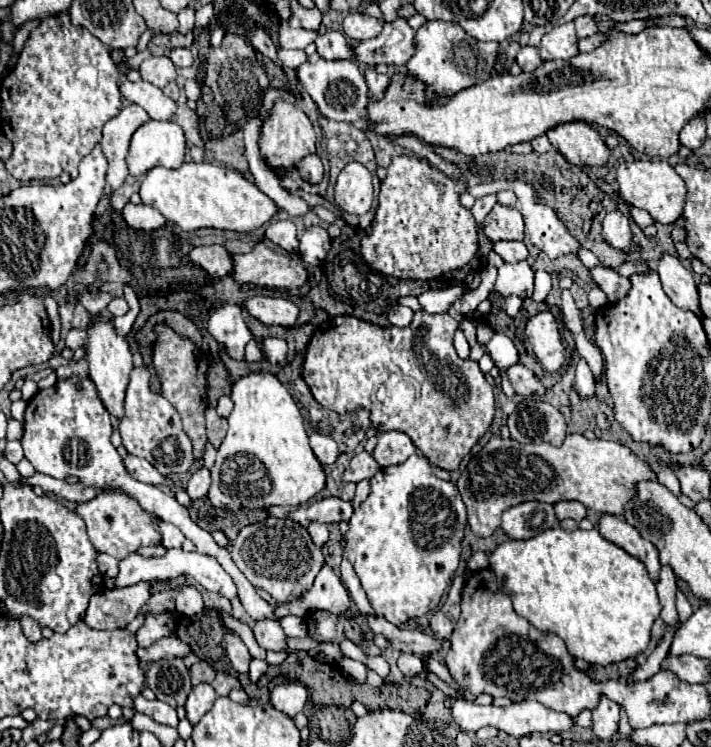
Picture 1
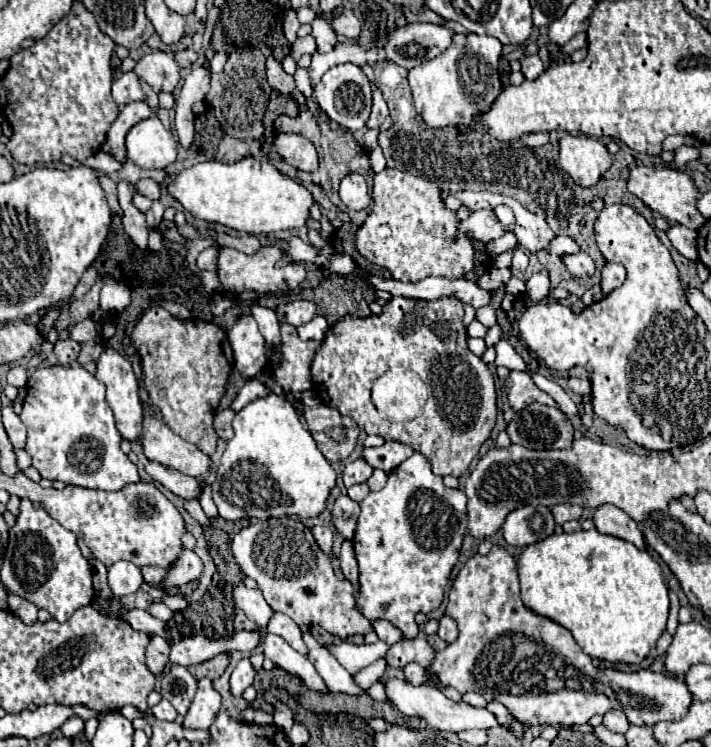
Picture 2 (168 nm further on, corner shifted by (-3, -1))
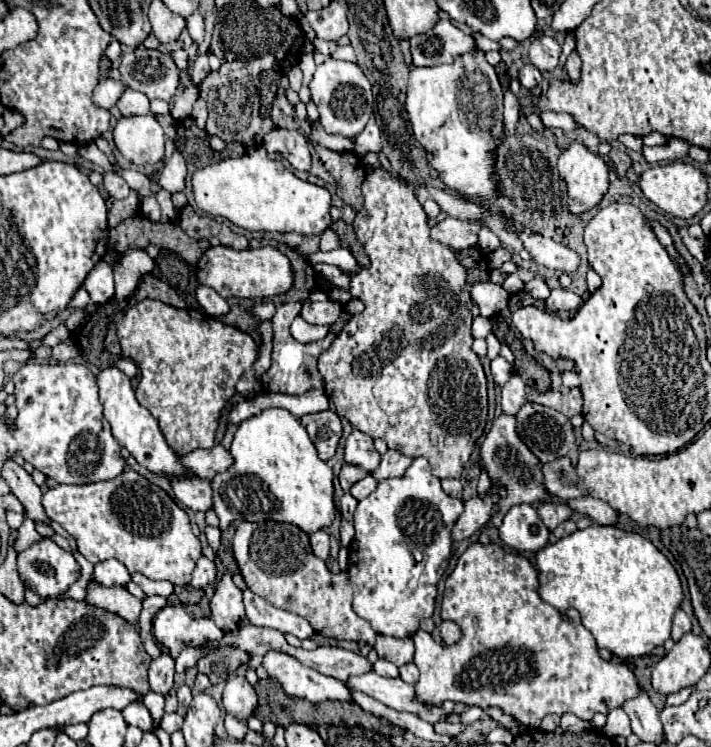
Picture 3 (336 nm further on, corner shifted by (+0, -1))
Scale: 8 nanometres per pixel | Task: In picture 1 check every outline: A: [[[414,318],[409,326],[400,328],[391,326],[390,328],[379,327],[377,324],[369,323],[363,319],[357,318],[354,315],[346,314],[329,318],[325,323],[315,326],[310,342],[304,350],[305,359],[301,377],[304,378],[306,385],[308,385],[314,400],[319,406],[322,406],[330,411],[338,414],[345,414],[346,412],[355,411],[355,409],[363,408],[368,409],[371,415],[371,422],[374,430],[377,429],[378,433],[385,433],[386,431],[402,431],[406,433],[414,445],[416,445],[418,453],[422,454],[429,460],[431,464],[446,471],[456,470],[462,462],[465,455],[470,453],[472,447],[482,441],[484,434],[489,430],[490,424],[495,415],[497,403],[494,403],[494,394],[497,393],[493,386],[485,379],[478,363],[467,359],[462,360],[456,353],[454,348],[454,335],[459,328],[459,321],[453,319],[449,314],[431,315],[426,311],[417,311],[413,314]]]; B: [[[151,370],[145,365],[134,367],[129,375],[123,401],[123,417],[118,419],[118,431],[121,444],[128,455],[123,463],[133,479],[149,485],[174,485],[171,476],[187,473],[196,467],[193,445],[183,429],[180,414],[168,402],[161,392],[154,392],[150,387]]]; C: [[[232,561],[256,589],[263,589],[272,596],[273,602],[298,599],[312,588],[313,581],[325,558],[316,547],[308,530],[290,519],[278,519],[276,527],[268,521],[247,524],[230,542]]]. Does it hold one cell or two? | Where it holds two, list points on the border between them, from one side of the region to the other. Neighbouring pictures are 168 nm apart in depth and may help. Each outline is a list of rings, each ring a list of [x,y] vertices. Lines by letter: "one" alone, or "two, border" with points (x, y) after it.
A: one
B: two, border (128, 454), (145, 458), (161, 474), (169, 477)
C: one

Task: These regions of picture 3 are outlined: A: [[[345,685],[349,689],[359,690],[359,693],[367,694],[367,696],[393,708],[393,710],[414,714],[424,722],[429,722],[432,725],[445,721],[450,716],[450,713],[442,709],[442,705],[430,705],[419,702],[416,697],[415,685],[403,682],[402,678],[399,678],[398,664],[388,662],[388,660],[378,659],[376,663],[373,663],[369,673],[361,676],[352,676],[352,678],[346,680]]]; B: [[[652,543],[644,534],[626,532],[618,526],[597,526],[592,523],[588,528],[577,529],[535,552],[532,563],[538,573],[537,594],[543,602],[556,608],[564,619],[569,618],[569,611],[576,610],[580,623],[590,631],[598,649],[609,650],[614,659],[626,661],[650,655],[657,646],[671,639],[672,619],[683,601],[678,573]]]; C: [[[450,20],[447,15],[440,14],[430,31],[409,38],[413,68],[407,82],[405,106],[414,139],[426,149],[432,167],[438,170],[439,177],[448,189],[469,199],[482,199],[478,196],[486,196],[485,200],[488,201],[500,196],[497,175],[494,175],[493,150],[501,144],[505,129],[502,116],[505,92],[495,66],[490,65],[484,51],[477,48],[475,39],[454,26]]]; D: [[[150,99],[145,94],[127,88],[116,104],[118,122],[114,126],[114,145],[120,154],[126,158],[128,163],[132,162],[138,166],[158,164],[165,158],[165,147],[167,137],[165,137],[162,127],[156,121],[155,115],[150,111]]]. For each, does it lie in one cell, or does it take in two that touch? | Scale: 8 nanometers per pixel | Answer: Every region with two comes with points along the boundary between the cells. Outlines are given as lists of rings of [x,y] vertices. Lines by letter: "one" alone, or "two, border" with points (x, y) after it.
A: two, border (371, 671), (386, 677), (398, 677)
B: one
C: two, border (476, 48), (456, 56), (449, 63), (413, 67)
D: two, border (150, 113), (127, 117), (118, 116)

